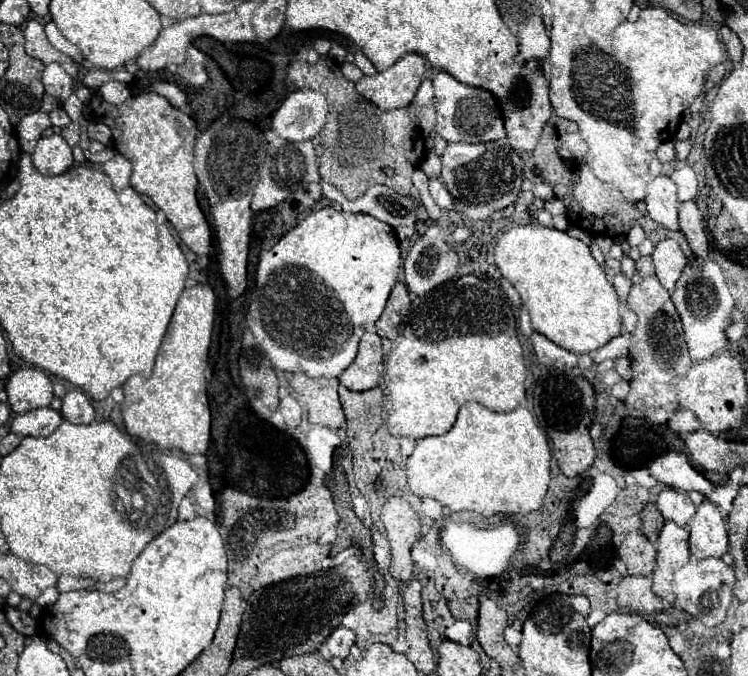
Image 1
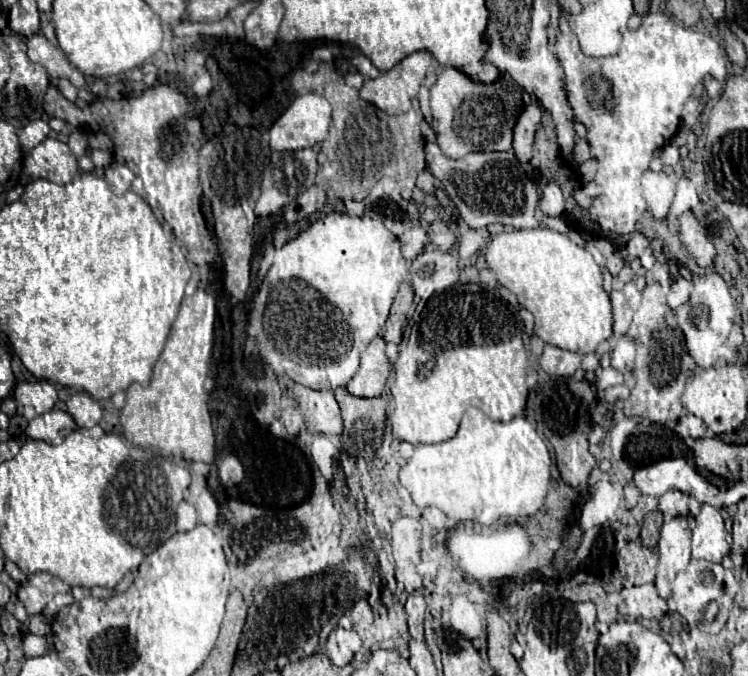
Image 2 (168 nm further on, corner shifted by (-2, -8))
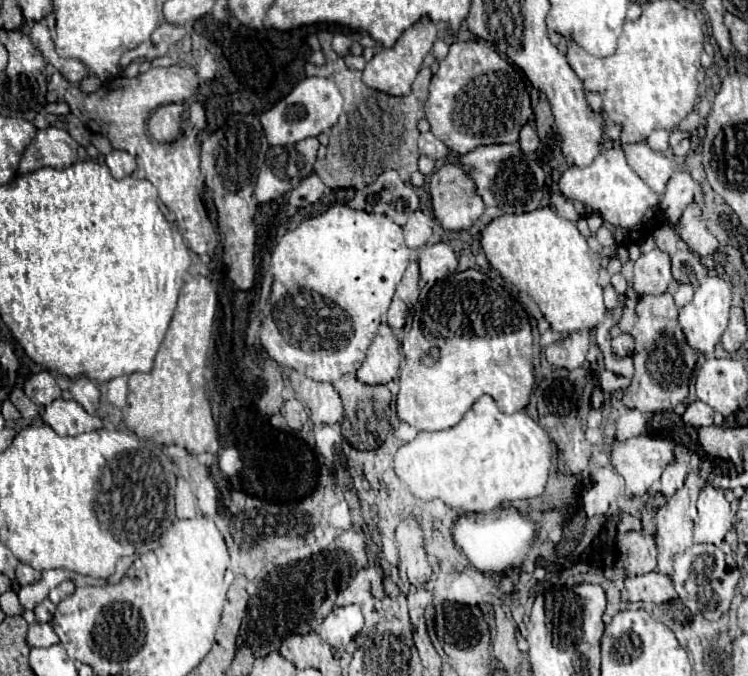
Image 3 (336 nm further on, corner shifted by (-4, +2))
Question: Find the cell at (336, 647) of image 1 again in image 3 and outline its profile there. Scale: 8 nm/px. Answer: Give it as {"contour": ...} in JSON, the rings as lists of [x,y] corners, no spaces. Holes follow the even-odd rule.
{"contour":[[[356,604],[352,606],[334,606],[328,618],[320,626],[320,636],[334,648],[346,646],[356,634],[360,634],[364,626],[362,612]]]}

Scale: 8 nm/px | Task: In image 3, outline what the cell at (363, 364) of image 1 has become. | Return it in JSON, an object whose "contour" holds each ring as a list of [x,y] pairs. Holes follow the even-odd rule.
{"contour":[[[386,322],[380,324],[378,334],[368,346],[366,360],[358,368],[356,378],[364,384],[386,384],[398,376],[400,352],[398,342]]]}

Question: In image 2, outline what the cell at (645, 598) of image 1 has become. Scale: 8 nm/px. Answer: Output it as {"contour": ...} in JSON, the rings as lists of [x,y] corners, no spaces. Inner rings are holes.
{"contour":[[[654,584],[624,588],[622,596],[630,614],[636,618],[660,618],[668,612],[668,604],[658,596]]]}

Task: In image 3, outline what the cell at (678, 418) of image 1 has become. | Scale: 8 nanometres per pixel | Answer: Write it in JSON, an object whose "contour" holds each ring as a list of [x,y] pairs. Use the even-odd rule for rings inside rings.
{"contour":[[[696,400],[696,402],[688,404],[686,412],[682,414],[682,420],[684,420],[684,424],[696,426],[696,428],[710,426],[710,424],[714,424],[714,410],[708,404]]]}

